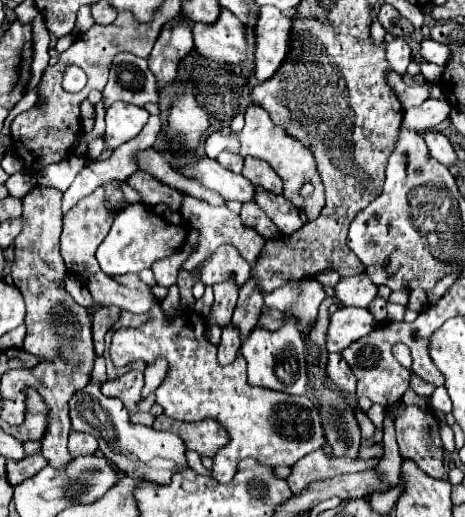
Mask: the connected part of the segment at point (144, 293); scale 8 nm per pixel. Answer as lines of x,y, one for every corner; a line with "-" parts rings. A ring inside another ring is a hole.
97,187
91,195
81,199
63,217
63,233
61,233
61,255
63,255
63,261
65,261
67,269
69,269
69,273
77,273
77,277
83,279
83,283
87,285
87,289
91,291
93,299
99,305
117,305
123,311
145,313
157,303
157,297
153,295
151,287
145,285
139,279
137,273
119,275
119,277
107,277
97,265
95,251
101,245
101,241
107,237
107,233
111,229
111,223
113,223
111,213
107,213
107,209
103,209
103,189

